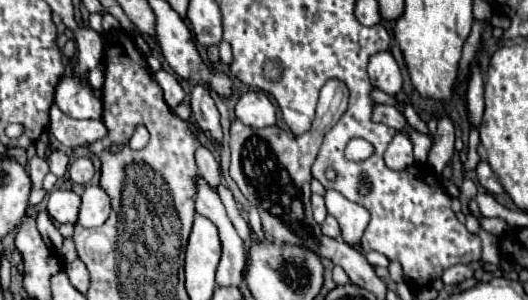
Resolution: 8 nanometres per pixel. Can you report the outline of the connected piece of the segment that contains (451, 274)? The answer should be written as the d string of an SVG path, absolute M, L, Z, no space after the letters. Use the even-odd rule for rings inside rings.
M456 264L456 266L448 268L448 270L444 272L444 276L442 276L444 284L458 284L458 282L464 282L464 280L468 280L468 278L472 278L472 270L470 270L470 266L466 266L466 264Z

